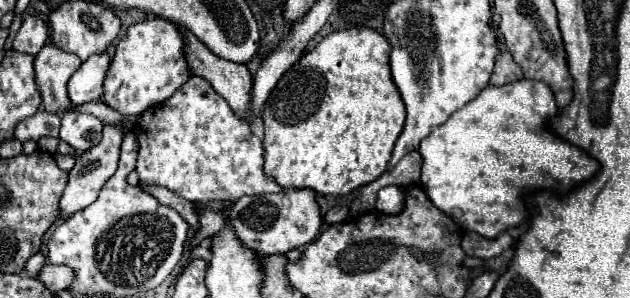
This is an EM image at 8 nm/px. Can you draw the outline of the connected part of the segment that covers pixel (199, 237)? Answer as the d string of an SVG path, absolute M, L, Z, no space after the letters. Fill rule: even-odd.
M196 208L196 210L200 210L200 214L202 214L202 216L200 216L200 224L202 224L202 228L200 228L200 232L194 236L192 246L200 244L204 238L208 238L208 236L220 232L220 228L224 228L224 216L220 216L220 212L214 212L214 210L202 210L202 208Z

